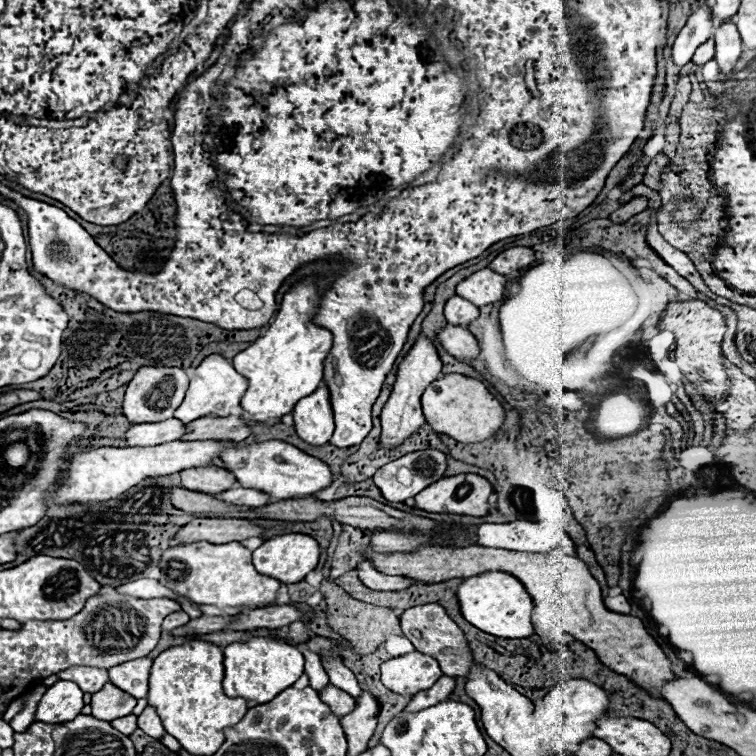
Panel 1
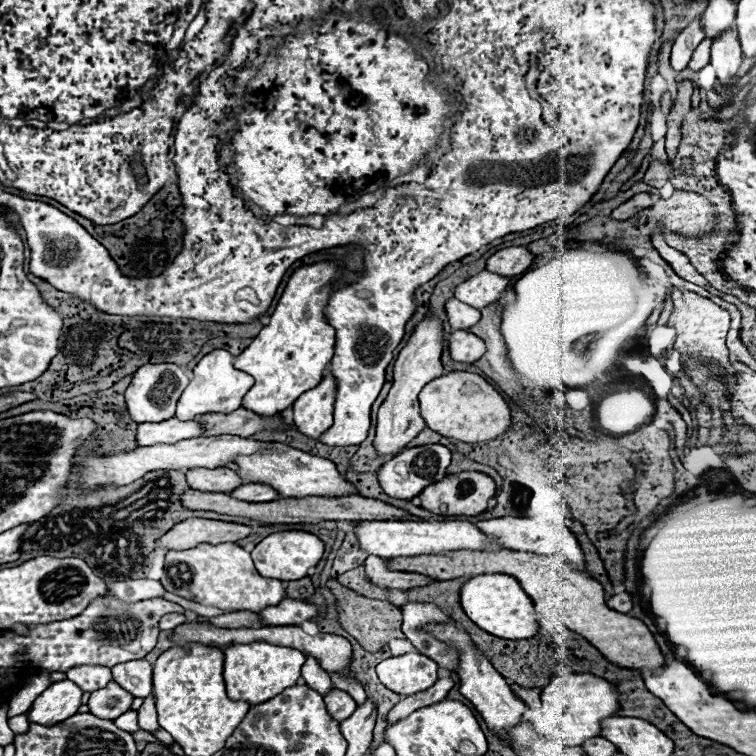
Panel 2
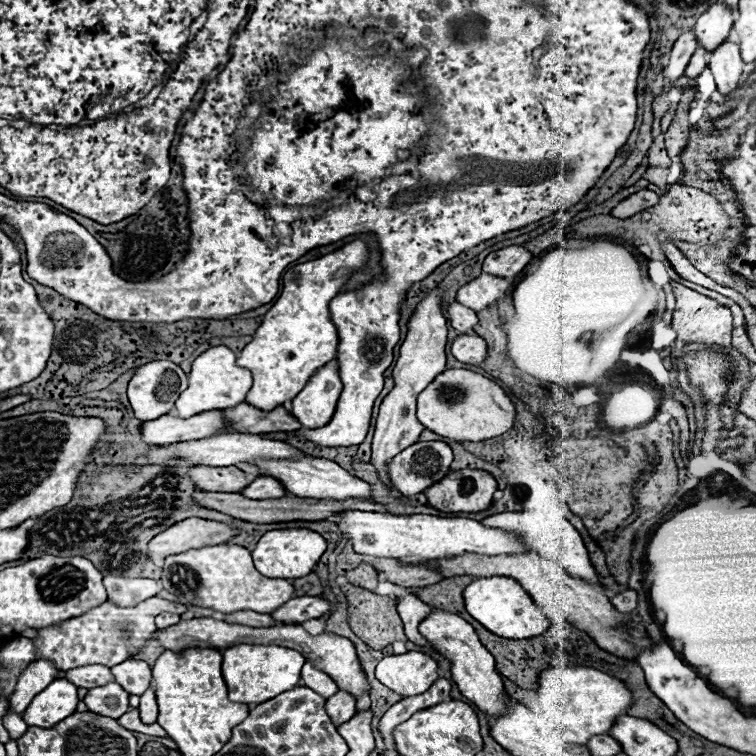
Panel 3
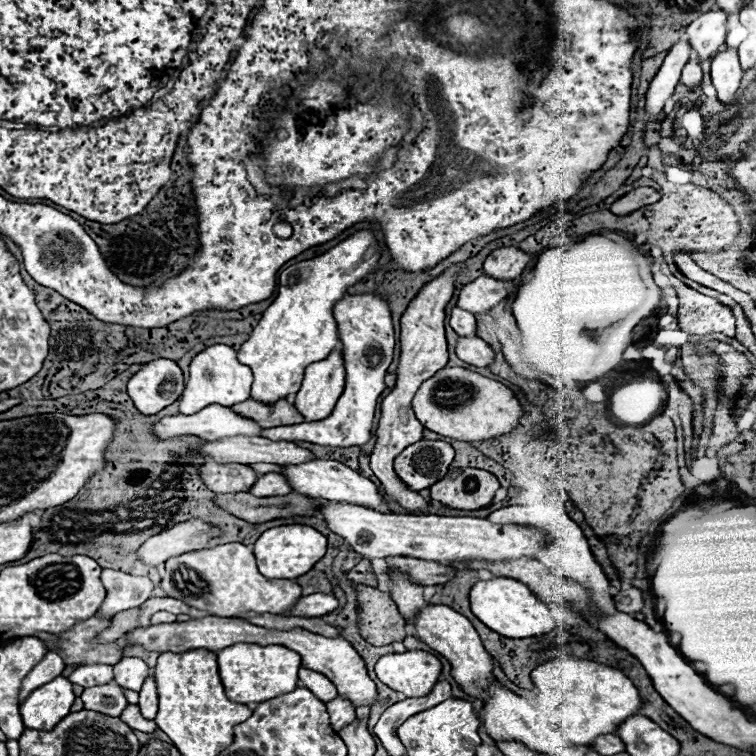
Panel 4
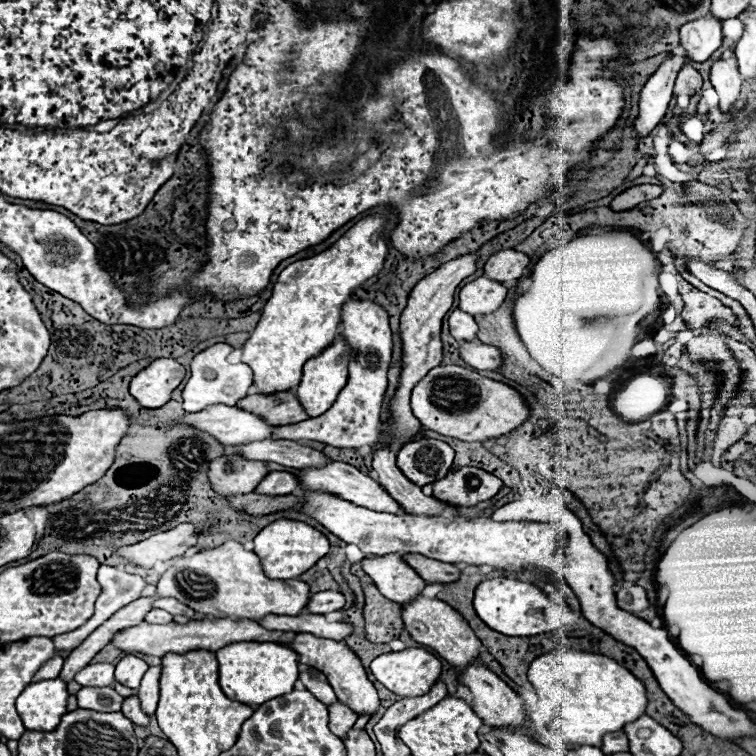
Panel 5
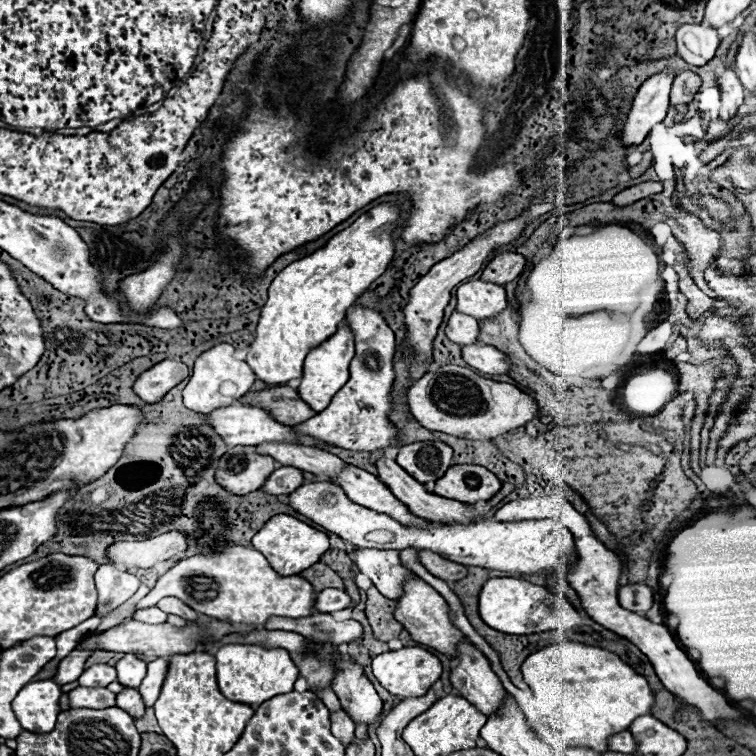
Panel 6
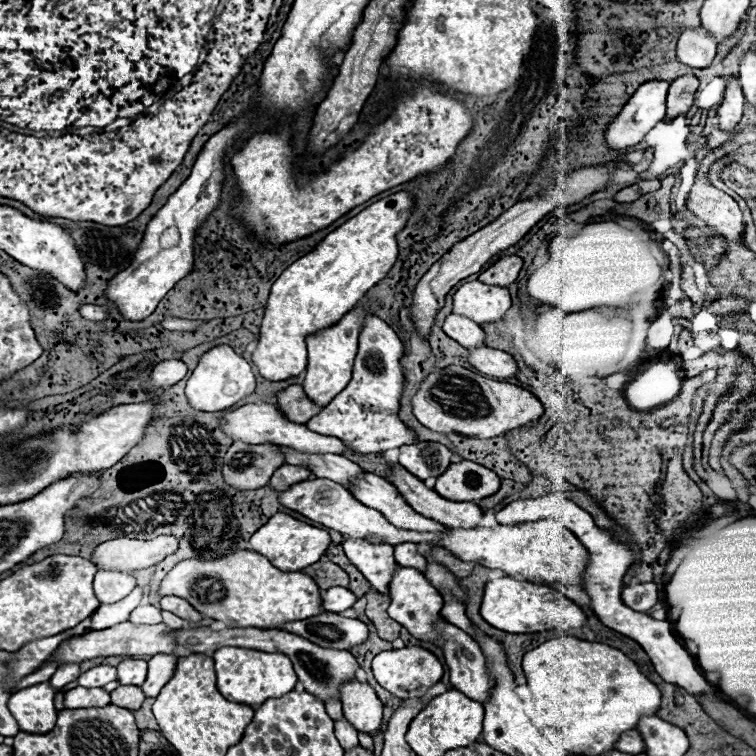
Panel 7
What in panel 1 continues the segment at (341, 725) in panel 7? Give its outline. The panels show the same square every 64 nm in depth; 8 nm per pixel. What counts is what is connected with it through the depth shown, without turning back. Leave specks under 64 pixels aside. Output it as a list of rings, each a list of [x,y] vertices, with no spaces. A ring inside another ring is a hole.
[[[328,684],[326,688],[322,688],[318,694],[320,694],[322,702],[328,704],[330,710],[332,710],[338,718],[342,718],[344,714],[352,712],[352,708],[356,706],[356,698],[352,698],[350,694],[346,694],[344,690],[340,690],[340,688],[332,686],[332,684]]]

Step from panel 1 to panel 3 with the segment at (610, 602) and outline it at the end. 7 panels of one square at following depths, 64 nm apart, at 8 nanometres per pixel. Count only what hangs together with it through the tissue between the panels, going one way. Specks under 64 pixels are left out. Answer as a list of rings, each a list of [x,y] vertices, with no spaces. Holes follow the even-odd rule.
[[[624,590],[620,594],[616,594],[614,598],[610,598],[612,606],[624,614],[630,614],[634,608],[636,608],[636,592],[634,590]]]

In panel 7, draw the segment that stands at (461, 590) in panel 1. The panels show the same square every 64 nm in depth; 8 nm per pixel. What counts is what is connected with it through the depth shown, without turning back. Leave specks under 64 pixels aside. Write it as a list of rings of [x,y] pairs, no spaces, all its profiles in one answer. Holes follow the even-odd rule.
[[[510,576],[496,578],[486,584],[480,614],[490,626],[510,634],[530,634],[530,632],[542,632],[542,630],[554,630],[554,628],[570,630],[570,628],[584,626],[586,622],[584,612],[562,592],[548,586],[514,580]]]

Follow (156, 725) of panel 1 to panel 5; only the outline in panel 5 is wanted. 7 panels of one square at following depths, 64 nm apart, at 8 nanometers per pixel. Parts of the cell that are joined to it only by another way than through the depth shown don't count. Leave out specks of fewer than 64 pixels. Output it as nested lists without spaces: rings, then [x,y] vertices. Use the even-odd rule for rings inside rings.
[[[150,666],[142,678],[142,686],[138,690],[142,710],[152,716],[158,706],[158,680],[160,680],[160,666]]]

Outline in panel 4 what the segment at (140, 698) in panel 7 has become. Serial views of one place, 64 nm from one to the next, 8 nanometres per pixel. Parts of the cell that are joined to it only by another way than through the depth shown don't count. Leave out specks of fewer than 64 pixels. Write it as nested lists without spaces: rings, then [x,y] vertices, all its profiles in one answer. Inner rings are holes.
[[[130,704],[130,706],[122,712],[120,720],[122,720],[124,724],[128,724],[132,730],[140,730],[140,732],[146,732],[146,734],[152,734],[152,732],[156,732],[156,730],[158,730],[156,722],[142,718],[142,714],[140,714],[138,706],[134,706],[134,704]]]

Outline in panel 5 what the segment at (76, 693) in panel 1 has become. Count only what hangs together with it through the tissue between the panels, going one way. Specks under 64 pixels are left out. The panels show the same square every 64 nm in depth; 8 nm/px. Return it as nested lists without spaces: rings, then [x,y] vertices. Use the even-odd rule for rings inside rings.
[[[60,678],[28,684],[16,700],[16,710],[28,730],[52,732],[66,714],[66,682]]]

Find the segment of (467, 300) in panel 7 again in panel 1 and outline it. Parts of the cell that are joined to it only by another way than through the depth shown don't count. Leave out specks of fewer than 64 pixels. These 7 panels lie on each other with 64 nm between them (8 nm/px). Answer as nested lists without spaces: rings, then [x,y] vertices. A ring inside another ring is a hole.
[[[484,268],[484,270],[478,270],[472,276],[464,278],[456,286],[456,294],[470,300],[472,304],[476,304],[480,308],[480,306],[502,300],[504,286],[506,286],[506,276],[500,276],[500,274],[492,272],[490,268]]]

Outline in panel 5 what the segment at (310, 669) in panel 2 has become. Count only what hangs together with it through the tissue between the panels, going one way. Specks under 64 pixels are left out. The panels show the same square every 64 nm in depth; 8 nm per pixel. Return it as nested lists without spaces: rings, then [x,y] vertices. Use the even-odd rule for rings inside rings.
[[[306,670],[300,672],[300,680],[304,682],[306,690],[310,690],[320,702],[330,704],[330,702],[336,702],[336,700],[338,700],[336,694],[334,694],[334,690],[332,690],[332,686],[328,684],[328,680],[324,680],[324,678],[320,678],[320,676],[314,676],[314,674],[306,672]]]

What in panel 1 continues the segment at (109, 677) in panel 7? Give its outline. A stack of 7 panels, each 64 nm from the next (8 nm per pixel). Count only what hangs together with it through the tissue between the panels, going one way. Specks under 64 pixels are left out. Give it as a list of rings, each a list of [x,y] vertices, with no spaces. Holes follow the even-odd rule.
[[[72,666],[72,668],[58,672],[58,678],[76,682],[82,692],[94,694],[96,690],[102,690],[102,686],[108,682],[108,670],[90,668],[90,666]]]

